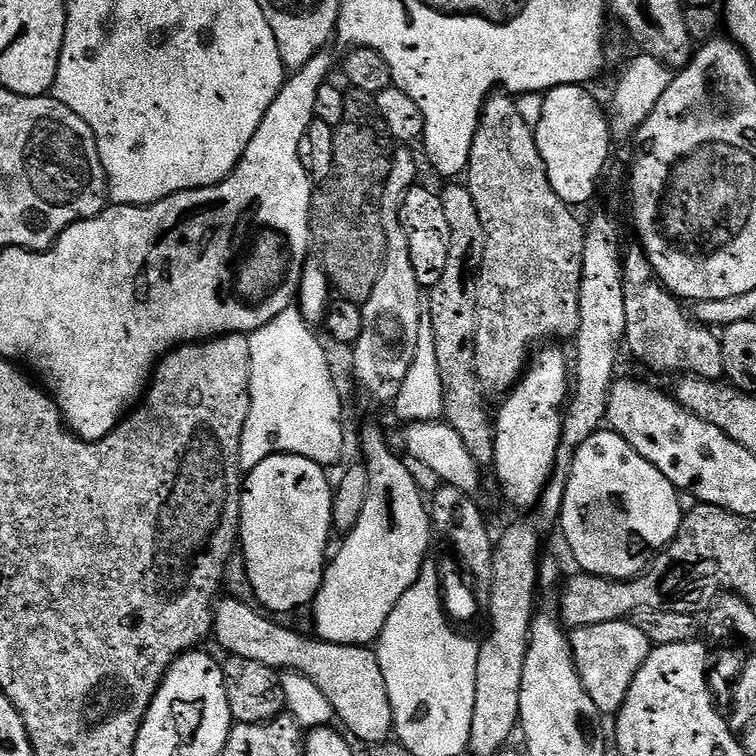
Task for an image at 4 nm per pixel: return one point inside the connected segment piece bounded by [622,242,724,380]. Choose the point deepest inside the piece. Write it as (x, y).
(660, 332)

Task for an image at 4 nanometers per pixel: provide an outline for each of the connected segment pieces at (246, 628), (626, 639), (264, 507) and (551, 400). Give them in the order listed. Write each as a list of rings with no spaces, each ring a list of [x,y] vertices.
[[[220,598],[215,601],[212,610],[212,636],[226,649],[229,656],[250,658],[250,662],[262,662],[262,666],[270,666],[277,670],[301,672],[314,686],[318,686],[323,703],[336,711],[336,716],[367,746],[389,743],[394,732],[394,714],[390,706],[390,694],[386,694],[386,682],[382,678],[380,659],[368,646],[350,644],[328,644],[325,640],[303,636],[292,628],[283,628],[275,624],[263,611],[252,604],[244,604],[241,600]]]
[[[625,618],[614,622],[602,622],[594,626],[573,628],[570,632],[570,639],[576,673],[578,678],[582,678],[582,686],[586,686],[586,694],[590,694],[594,706],[598,706],[601,714],[619,713],[620,708],[626,702],[630,682],[634,682],[634,674],[638,674],[638,670],[642,670],[642,662],[646,662],[646,658],[652,653],[654,646],[650,642],[650,638],[646,638],[646,634],[642,634],[642,630],[638,630],[638,626],[634,626],[631,619]]]
[[[282,452],[275,456],[271,456],[270,458],[266,458],[262,462],[258,462],[258,466],[254,466],[247,475],[243,477],[242,491],[240,493],[240,538],[238,544],[242,549],[244,565],[248,571],[255,603],[259,605],[265,613],[276,614],[272,612],[296,612],[299,608],[304,607],[304,609],[307,609],[309,605],[315,601],[318,590],[322,586],[326,561],[330,556],[330,548],[328,552],[328,539],[330,539],[331,536],[334,536],[334,529],[332,526],[332,493],[334,488],[330,483],[330,480],[328,484],[328,476],[324,472],[327,471],[323,464],[315,464],[310,458],[302,458],[301,456]]]
[[[556,346],[535,353],[520,383],[507,393],[500,417],[497,415],[494,420],[494,471],[505,498],[516,508],[531,509],[540,499],[564,434],[564,411],[570,400],[570,360],[552,347]]]

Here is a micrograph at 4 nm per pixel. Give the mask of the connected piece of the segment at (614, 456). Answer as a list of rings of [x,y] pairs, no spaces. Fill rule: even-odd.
[[[601,430],[586,438],[574,455],[558,523],[559,531],[564,531],[564,540],[576,559],[575,567],[590,576],[605,576],[611,580],[632,580],[640,575],[652,563],[653,556],[678,534],[682,519],[680,496],[666,474],[650,466],[642,454],[629,446],[626,438],[611,430]]]

